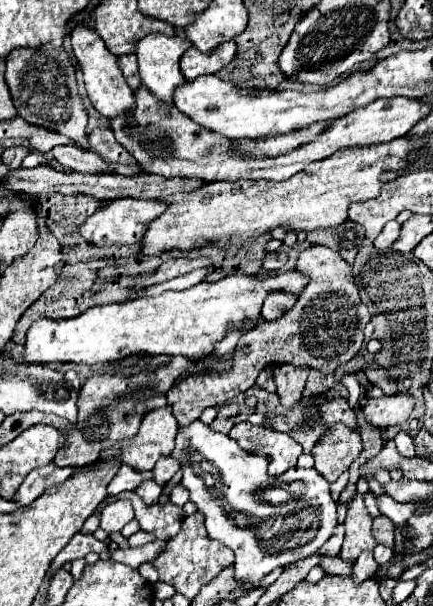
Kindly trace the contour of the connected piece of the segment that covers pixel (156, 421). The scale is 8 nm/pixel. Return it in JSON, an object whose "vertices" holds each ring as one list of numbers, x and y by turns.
{"vertices":[[166,405,162,409,154,409,144,415,134,439,102,451,100,459,118,457,122,463,138,471,150,471,160,457,168,457,174,451,176,433,178,423,172,415,172,407]]}

